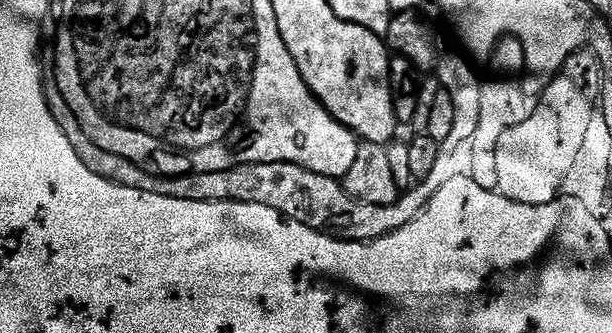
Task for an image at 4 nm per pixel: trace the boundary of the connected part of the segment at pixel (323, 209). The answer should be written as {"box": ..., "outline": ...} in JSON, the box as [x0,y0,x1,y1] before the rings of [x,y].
{"box":[41,58,445,243],"outline":[[[44,58],[41,66],[43,92],[45,101],[53,113],[53,121],[61,125],[61,133],[69,137],[69,145],[73,145],[73,149],[77,149],[77,157],[85,161],[85,169],[125,189],[157,193],[161,197],[173,197],[181,201],[265,205],[269,209],[277,209],[277,213],[281,213],[286,219],[297,221],[301,225],[309,225],[309,229],[319,231],[322,235],[331,235],[334,239],[347,239],[351,243],[370,243],[373,239],[380,239],[409,225],[413,217],[417,217],[417,213],[425,209],[425,205],[445,182],[445,172],[442,166],[438,166],[433,169],[433,173],[429,173],[429,177],[418,180],[410,191],[400,194],[393,205],[369,205],[369,201],[357,201],[357,197],[350,195],[340,180],[313,173],[301,165],[292,163],[246,163],[217,173],[151,175],[145,169],[133,165],[133,161],[125,161],[125,157],[116,157],[114,153],[105,153],[105,149],[97,149],[97,145],[93,145],[93,141],[85,137],[85,129],[81,129],[77,117],[73,117],[69,101],[61,97],[61,89],[55,76],[54,58]]]}

